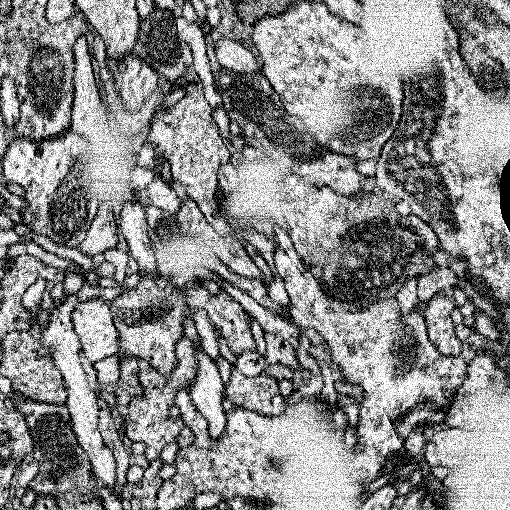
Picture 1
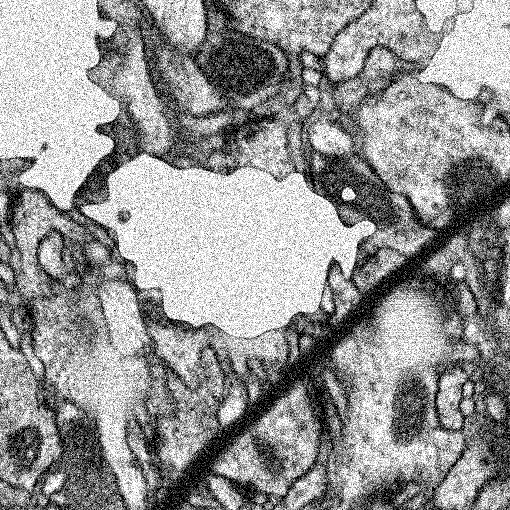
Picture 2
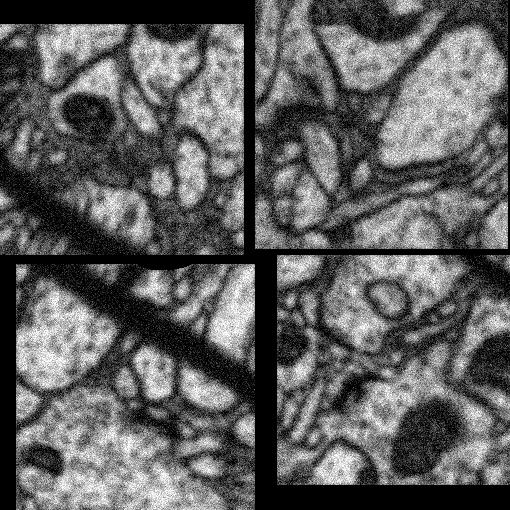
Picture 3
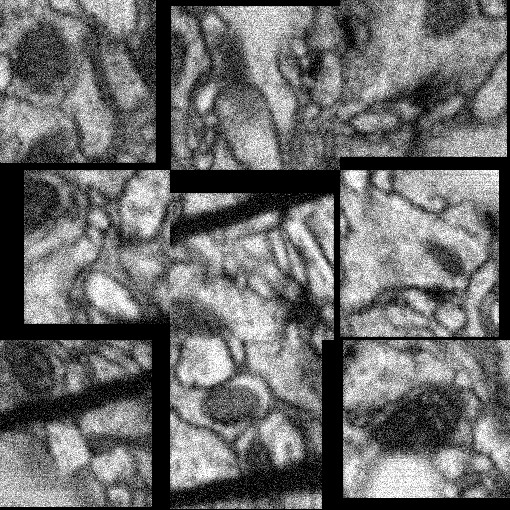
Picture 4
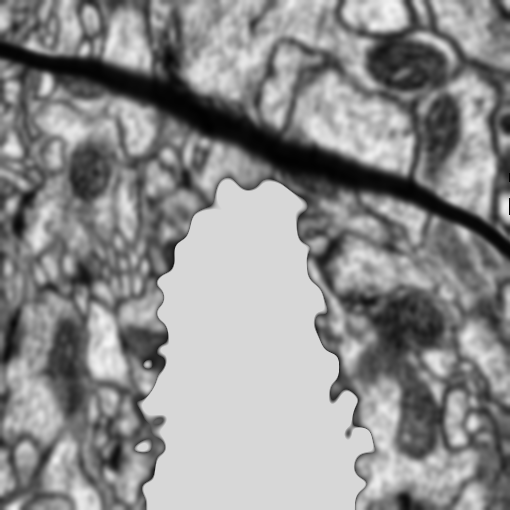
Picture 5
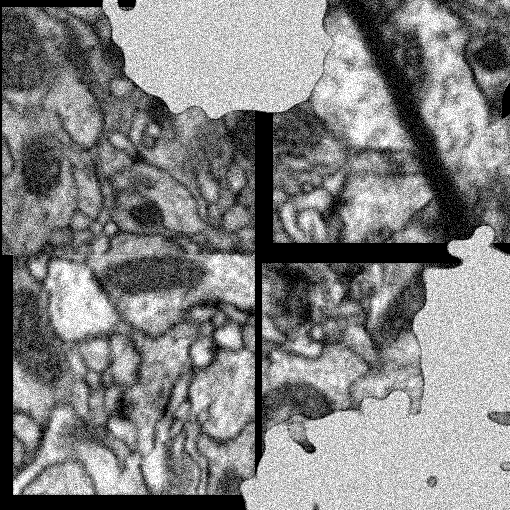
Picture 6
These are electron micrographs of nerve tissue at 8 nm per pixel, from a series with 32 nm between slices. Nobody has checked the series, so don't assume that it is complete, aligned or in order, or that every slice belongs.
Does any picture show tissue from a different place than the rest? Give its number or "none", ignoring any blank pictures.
3

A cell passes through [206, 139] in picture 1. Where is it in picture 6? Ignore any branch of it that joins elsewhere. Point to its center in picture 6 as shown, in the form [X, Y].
[177, 154]

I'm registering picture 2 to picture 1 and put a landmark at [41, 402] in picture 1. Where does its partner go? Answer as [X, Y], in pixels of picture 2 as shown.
[71, 400]

